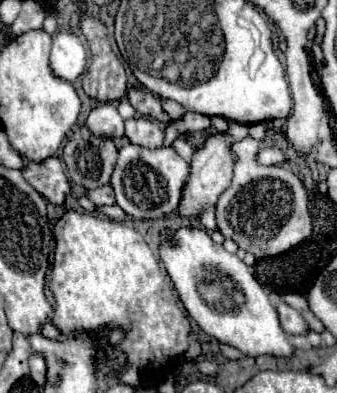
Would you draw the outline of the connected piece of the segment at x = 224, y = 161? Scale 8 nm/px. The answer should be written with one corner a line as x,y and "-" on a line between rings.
229,122
229,134
217,134
217,136
209,136
207,142
203,144
203,148
199,148
193,154
193,162
191,162
191,174
189,180
185,184
183,190
183,198
181,198
181,206
179,206
179,214
181,216
199,216
201,210
205,206
211,206
217,202
219,194
231,184
231,176
233,176
233,160
231,160
231,150
229,146
235,144
237,140
247,136
247,126
245,124
237,124
237,122

